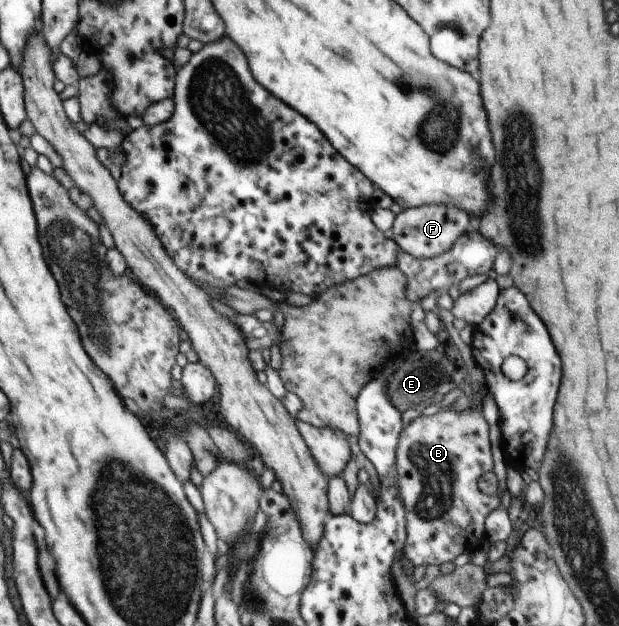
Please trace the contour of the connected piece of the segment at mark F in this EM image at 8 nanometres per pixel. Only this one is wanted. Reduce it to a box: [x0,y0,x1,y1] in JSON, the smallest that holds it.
[392,205,469,259]

